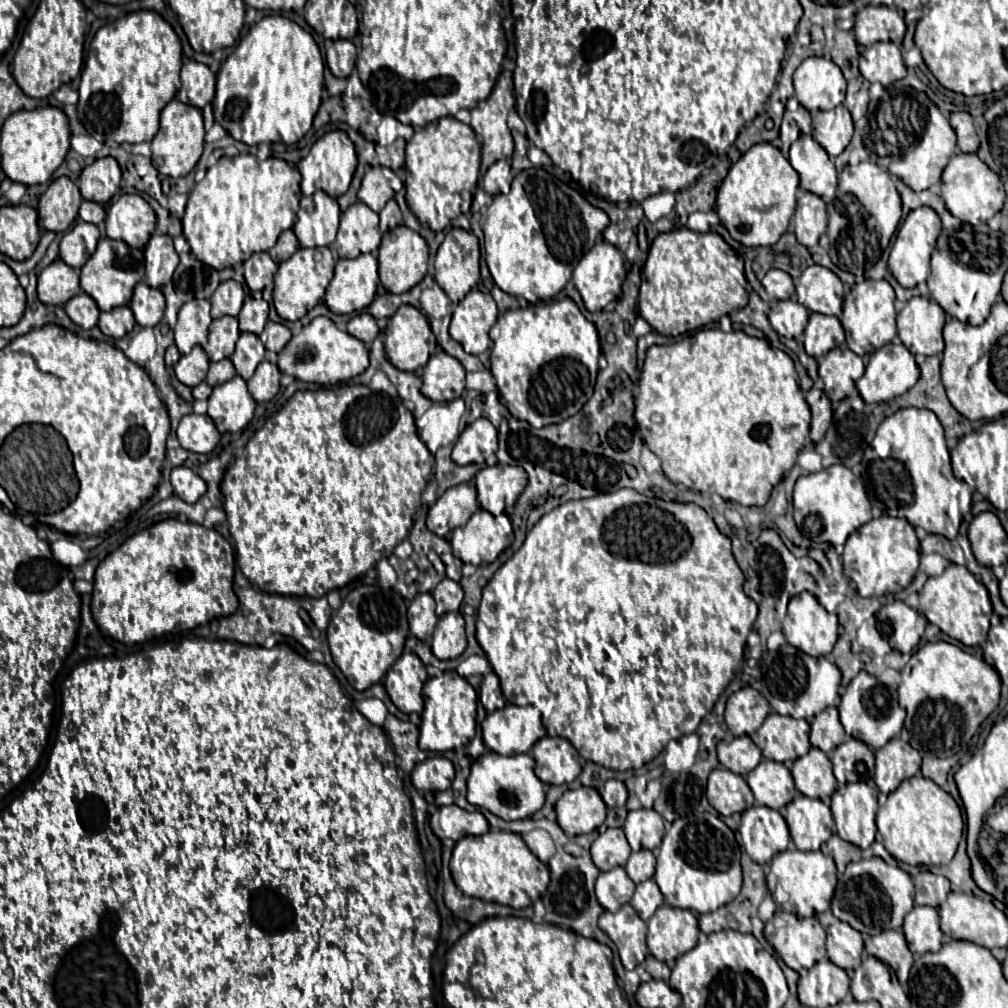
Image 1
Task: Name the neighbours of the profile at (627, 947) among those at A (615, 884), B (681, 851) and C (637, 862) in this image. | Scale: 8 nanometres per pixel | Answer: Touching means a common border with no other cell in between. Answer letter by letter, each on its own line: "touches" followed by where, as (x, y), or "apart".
A: touches (618, 909)
B: apart
C: apart

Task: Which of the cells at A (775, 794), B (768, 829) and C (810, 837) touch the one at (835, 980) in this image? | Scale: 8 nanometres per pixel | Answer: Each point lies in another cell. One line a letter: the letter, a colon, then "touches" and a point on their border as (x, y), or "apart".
A: apart
B: apart
C: apart

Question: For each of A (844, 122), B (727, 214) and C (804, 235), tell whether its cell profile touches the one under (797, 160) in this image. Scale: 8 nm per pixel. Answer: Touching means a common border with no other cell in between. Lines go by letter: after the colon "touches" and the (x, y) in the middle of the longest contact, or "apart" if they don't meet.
A: touches (821, 146)
B: touches (796, 172)
C: touches (814, 194)

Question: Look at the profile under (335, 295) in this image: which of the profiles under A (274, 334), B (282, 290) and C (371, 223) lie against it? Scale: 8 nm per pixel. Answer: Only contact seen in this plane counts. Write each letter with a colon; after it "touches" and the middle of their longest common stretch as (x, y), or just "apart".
A: apart
B: touches (330, 279)
C: touches (357, 256)

